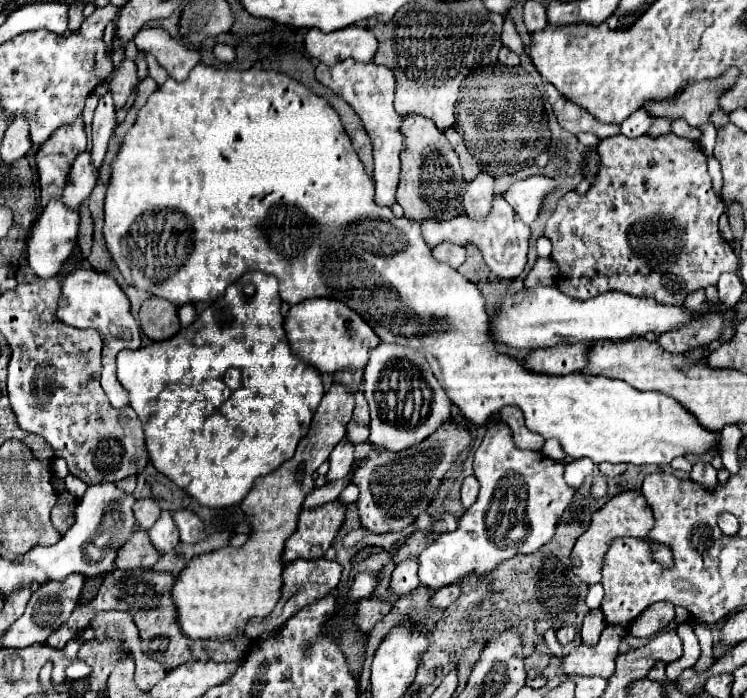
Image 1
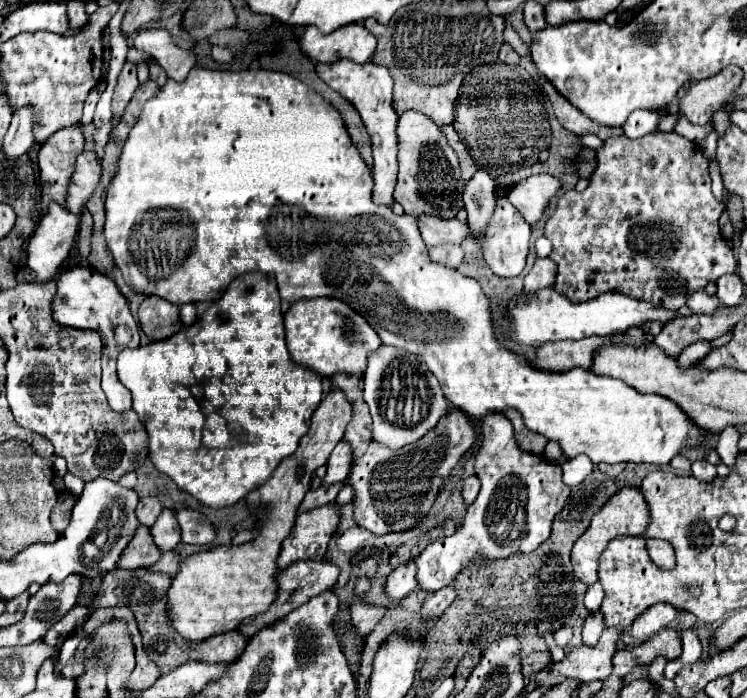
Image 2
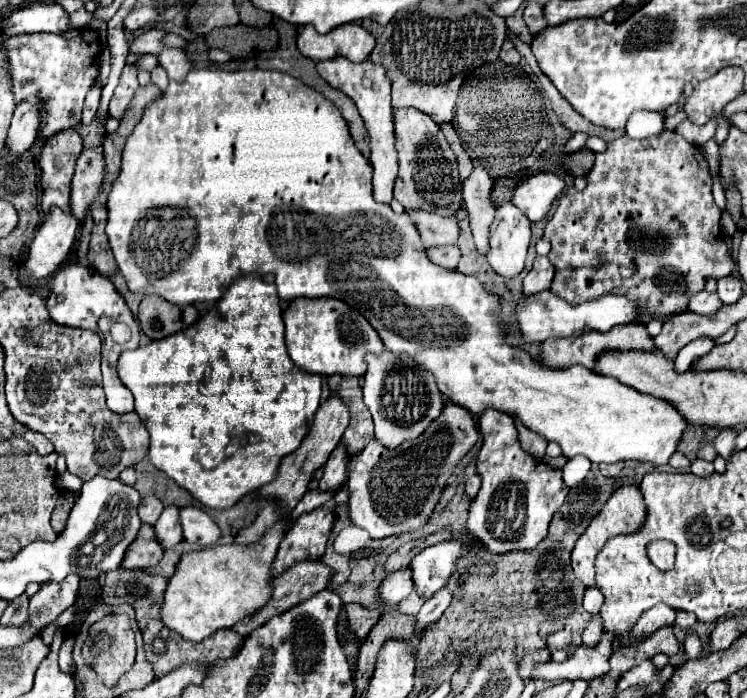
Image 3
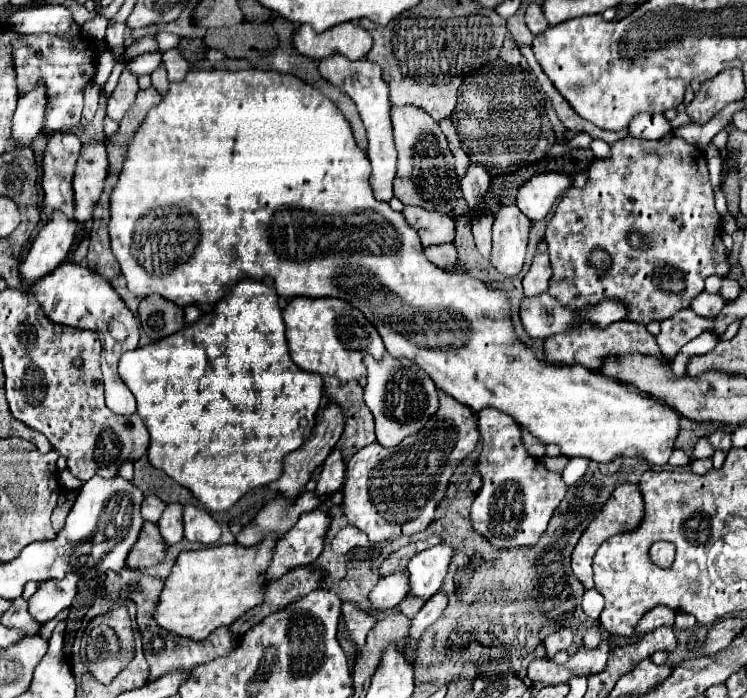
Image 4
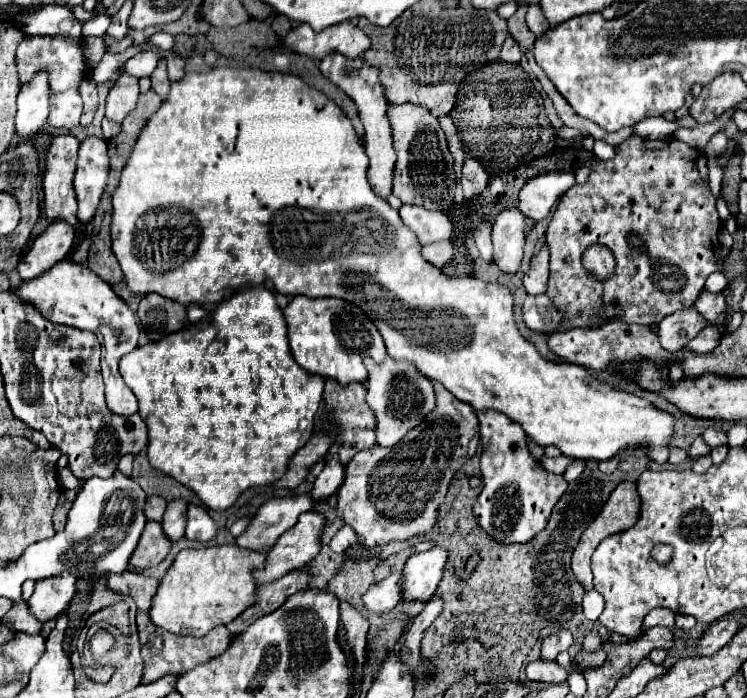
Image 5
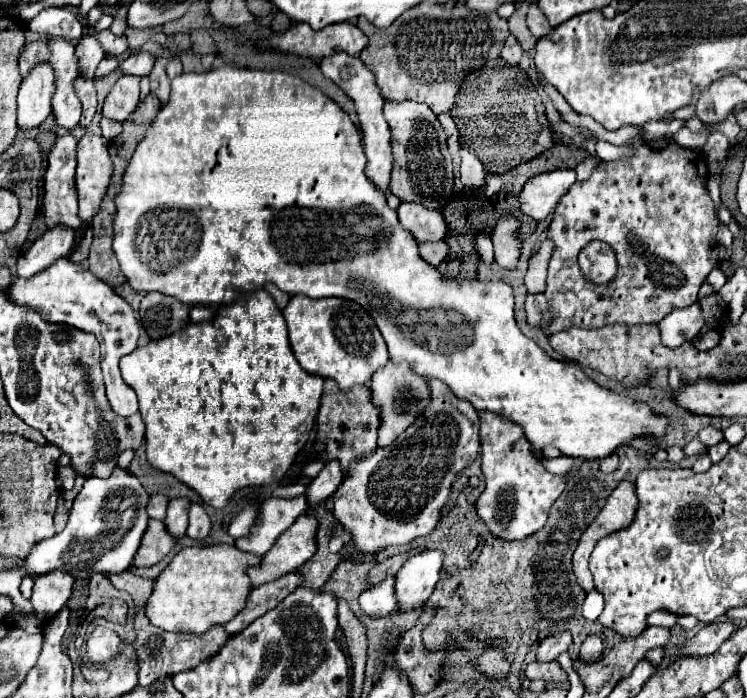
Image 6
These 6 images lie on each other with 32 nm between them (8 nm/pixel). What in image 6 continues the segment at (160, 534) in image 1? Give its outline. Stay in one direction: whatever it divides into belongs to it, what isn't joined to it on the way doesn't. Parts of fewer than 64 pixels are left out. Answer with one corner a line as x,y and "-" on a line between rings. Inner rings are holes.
172,498
168,504
168,514
166,514
166,528
172,536
180,538
186,534
188,528
188,508
190,508
190,500
188,498

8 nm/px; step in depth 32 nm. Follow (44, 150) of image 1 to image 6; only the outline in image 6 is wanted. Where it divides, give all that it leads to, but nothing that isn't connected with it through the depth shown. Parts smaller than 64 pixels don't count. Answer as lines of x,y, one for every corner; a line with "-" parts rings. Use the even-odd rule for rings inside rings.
60,136
56,144
50,150
48,156
48,168
44,176
44,218
48,228
56,226
68,226
68,228
80,228
82,220
78,216
78,201
76,184
74,184
74,172
76,172
76,149
78,140
74,136

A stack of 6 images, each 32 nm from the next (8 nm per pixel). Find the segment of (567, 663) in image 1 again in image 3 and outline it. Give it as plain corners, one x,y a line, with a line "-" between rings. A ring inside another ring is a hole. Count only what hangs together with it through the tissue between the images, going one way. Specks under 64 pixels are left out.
604,632
602,640
594,648
578,646
572,656
568,656
566,662
556,664
556,662
538,662
532,666
532,680
546,680
546,682
562,682
562,680
592,680
596,676
606,674
608,668
608,658
612,652
612,642
616,634
614,632

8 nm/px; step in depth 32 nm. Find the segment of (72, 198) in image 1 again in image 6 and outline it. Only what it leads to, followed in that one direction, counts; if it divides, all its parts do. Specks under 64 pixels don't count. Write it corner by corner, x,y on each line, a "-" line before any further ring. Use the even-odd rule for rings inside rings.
84,134
78,142
78,208
80,218
90,222
102,206
102,198
112,180
112,160
108,156
108,142
102,136

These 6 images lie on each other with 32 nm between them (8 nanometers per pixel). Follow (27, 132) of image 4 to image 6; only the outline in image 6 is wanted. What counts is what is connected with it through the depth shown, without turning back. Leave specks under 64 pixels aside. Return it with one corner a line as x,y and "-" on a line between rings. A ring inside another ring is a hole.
36,64
32,72
22,80
20,94
18,94
18,128
34,128
40,126
52,110
52,96
54,96
56,76
52,66

